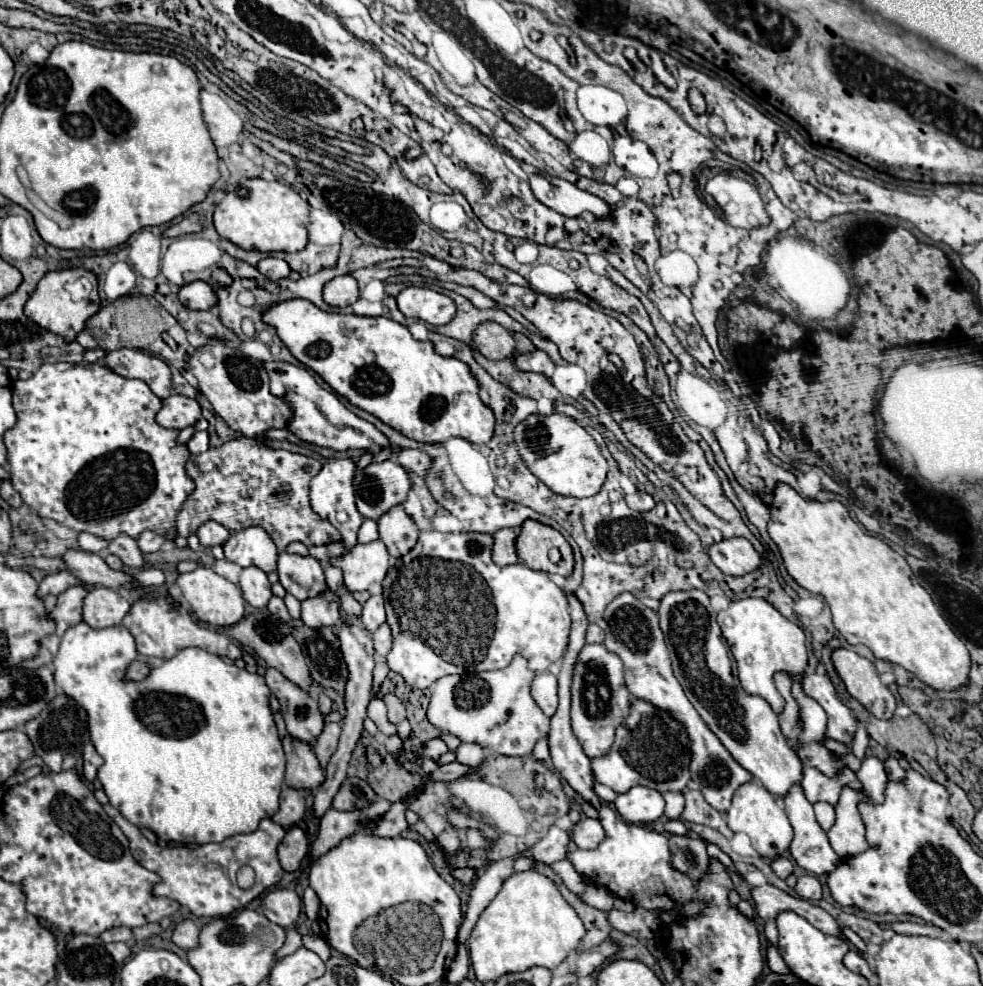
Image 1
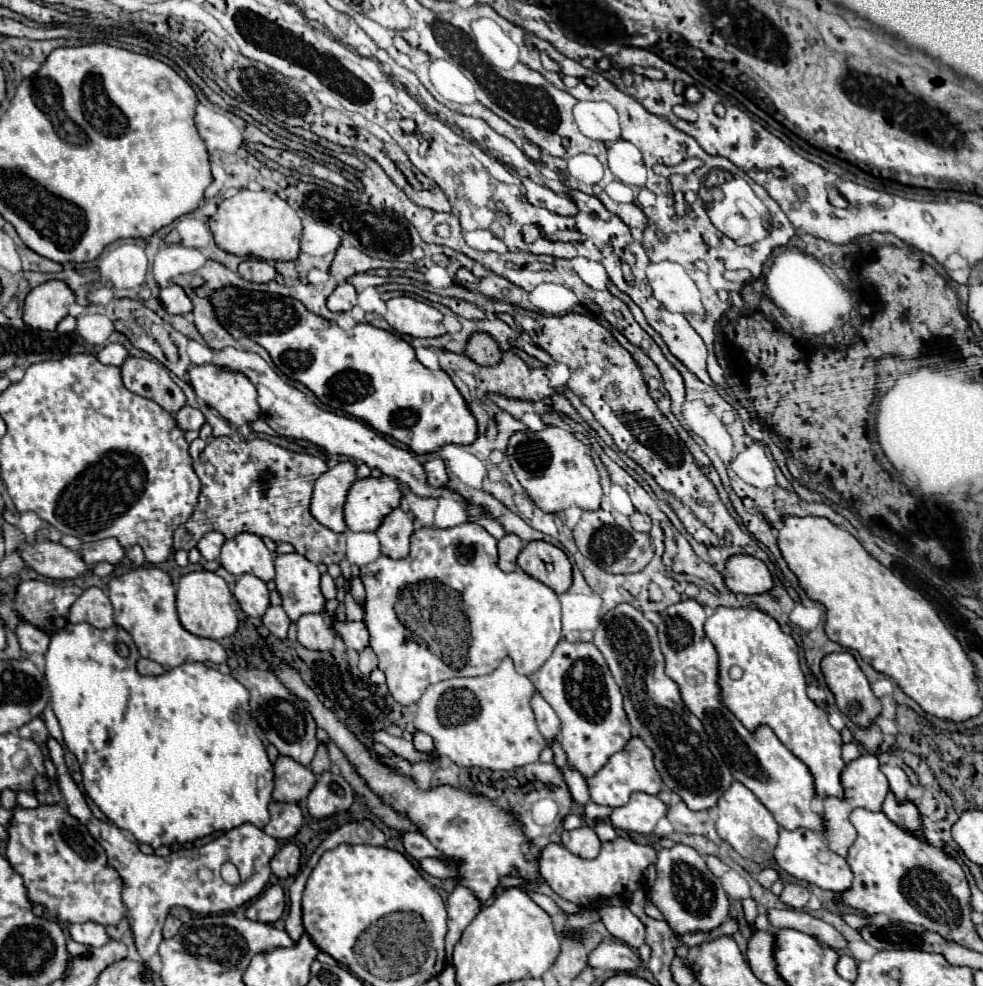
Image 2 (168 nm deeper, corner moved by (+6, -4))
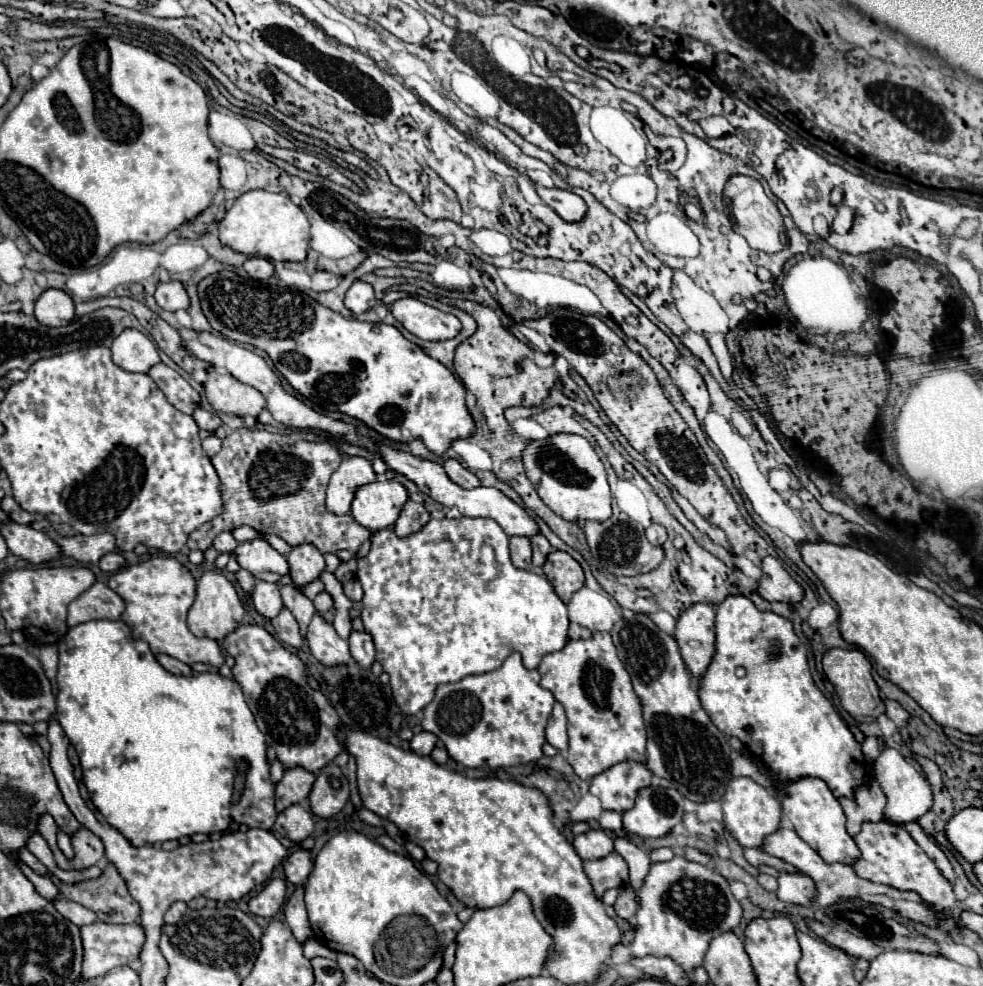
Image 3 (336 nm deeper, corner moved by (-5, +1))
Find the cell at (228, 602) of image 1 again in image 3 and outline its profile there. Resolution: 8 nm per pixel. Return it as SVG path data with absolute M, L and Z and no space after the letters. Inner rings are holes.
M213 570L213 572L205 572L199 582L197 582L197 596L193 606L189 608L189 616L187 616L187 626L195 636L205 636L211 640L221 642L229 632L233 632L235 628L241 626L241 620L245 616L245 610L241 606L241 600L233 588L233 584L223 576L223 572Z

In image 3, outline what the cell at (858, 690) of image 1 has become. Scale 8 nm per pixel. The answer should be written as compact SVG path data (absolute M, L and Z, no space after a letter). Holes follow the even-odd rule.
M831 648L823 656L823 672L829 674L829 682L839 694L841 706L857 720L857 722L873 722L879 714L885 712L885 704L879 698L879 688L871 676L871 662L865 658L861 650L841 650Z

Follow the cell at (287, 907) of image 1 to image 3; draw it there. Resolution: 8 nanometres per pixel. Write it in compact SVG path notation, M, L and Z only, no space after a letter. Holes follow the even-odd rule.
M269 880L261 892L249 898L249 912L263 918L271 918L281 908L285 892L287 892L285 880Z

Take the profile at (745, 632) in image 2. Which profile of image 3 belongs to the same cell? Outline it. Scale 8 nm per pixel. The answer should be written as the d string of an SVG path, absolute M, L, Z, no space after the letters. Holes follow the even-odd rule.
M727 596L717 606L715 632L715 654L703 676L697 678L697 694L711 722L721 732L737 736L745 744L745 750L753 752L749 756L763 762L775 774L781 774L779 778L783 782L795 782L807 776L821 778L837 798L853 798L855 790L865 784L863 778L867 776L861 744L843 724L831 702L815 686L809 672L805 646L793 632L793 624L779 614L757 610L747 596Z

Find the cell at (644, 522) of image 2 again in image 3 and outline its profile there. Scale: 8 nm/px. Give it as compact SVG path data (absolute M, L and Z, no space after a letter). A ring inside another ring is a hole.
M651 524L651 526L645 530L645 534L647 534L647 540L649 540L653 546L663 546L665 540L667 540L667 532L665 532L665 528L659 526L659 524Z

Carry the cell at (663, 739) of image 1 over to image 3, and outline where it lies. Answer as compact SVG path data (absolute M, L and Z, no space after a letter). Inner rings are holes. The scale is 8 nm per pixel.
M621 762L591 780L589 792L601 800L603 810L625 812L633 808L641 788L651 784L651 772L639 762Z

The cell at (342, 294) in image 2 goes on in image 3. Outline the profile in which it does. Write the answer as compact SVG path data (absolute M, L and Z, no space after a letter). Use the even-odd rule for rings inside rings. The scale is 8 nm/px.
M357 280L357 282L347 290L345 306L347 306L353 314L367 312L367 310L373 308L375 304L377 304L377 298L375 298L375 292L373 292L373 286L371 286L371 284Z

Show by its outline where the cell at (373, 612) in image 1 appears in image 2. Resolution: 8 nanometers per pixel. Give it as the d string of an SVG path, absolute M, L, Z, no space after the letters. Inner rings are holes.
M348 621L348 623L336 623L334 629L340 633L344 645L354 651L362 651L368 645L368 629L364 621Z

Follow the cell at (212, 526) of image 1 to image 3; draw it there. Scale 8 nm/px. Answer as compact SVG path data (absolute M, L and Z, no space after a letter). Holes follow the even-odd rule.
M221 532L215 540L213 540L213 546L217 552L225 552L225 554L231 554L235 548L237 548L237 540L231 536L231 532Z

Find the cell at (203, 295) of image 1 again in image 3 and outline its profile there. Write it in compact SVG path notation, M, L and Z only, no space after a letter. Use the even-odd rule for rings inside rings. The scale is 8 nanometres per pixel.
M167 282L167 284L157 284L155 290L155 302L169 312L175 312L179 308L189 308L189 298L181 282Z

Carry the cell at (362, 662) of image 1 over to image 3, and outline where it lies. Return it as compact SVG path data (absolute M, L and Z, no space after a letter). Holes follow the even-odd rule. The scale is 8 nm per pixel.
M301 544L295 546L287 558L291 568L293 584L299 588L307 582L313 582L319 578L319 574L325 570L325 558L313 544Z

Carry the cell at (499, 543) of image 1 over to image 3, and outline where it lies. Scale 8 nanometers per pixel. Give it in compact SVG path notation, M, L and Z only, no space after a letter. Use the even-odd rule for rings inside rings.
M513 536L509 540L509 550L511 550L513 566L523 568L523 570L531 570L531 542L527 538Z

